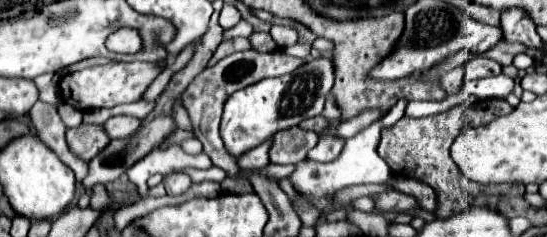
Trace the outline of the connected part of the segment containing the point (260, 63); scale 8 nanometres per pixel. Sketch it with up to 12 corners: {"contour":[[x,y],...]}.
{"contour":[[283,51],[233,53],[185,89],[193,135],[215,167],[237,177],[219,135],[223,105],[239,89],[295,71]]}

